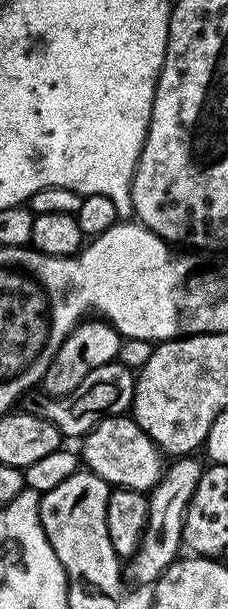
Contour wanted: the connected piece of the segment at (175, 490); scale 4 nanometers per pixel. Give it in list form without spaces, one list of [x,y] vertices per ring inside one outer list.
[[[194,456],[175,459],[165,469],[164,477],[149,493],[147,526],[144,529],[143,539],[124,570],[127,579],[129,576],[131,580],[129,582],[131,585],[153,585],[164,574],[166,568],[177,559],[178,548],[181,549],[183,543],[185,508],[188,507],[204,471],[203,463],[201,465],[197,460],[198,458]]]

